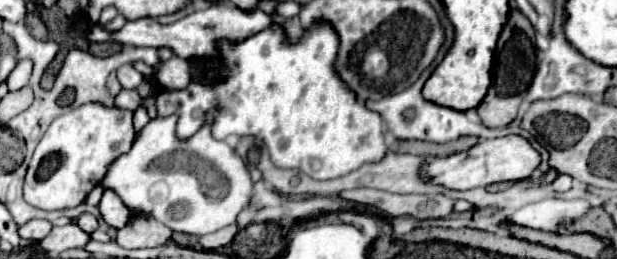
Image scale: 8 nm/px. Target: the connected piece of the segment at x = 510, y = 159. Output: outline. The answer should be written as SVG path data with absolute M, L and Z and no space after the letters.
M510 134L494 140L482 140L466 152L458 152L446 158L430 158L422 174L430 178L434 184L442 184L452 190L472 190L494 182L526 180L540 166L540 160L542 160L540 152L526 138Z

